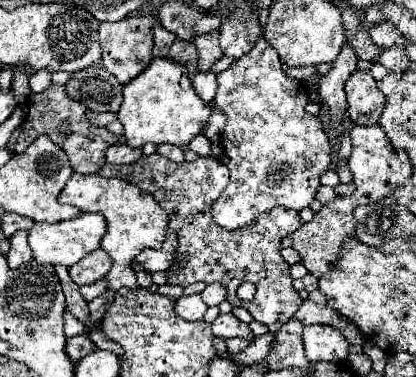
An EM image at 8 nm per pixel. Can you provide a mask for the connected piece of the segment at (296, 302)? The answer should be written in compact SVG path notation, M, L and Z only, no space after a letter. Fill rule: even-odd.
M157 153L149 155L149 157L139 157L135 163L127 165L127 167L111 167L109 163L103 165L103 169L99 171L103 177L119 177L119 179L125 179L129 183L135 183L141 191L145 193L151 193L155 197L157 203L161 203L161 207L167 211L169 215L169 225L167 225L167 233L175 231L179 235L179 249L177 249L177 255L187 255L189 257L189 263L177 271L175 267L167 273L169 275L169 283L171 285L191 285L195 281L205 281L205 283L225 283L227 285L227 301L233 305L233 307L245 307L253 319L257 319L259 323L263 323L271 333L279 331L297 311L297 307L301 307L303 299L301 295L295 291L293 287L293 279L289 275L289 265L283 261L281 257L281 241L285 237L289 237L293 231L297 231L303 221L299 219L299 213L297 211L287 211L285 207L277 207L273 209L271 213L263 213L259 215L257 221L253 221L251 225L247 227L241 227L237 231L227 231L223 227L219 227L213 217L211 217L211 207L215 205L215 201L219 199L221 191L227 187L229 183L229 169L219 161L219 159L197 159L193 163L171 163L167 157L161 157ZM243 281L251 281L257 285L257 293L253 297L253 301L245 303L237 297L237 287L243 283Z

